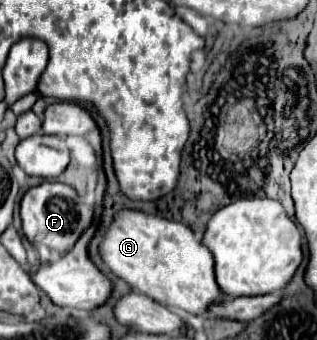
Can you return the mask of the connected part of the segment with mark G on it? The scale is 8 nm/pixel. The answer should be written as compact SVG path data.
M120 211L100 245L100 253L114 275L166 307L178 307L192 315L208 315L212 305L226 299L216 285L212 251L182 223L142 211Z

